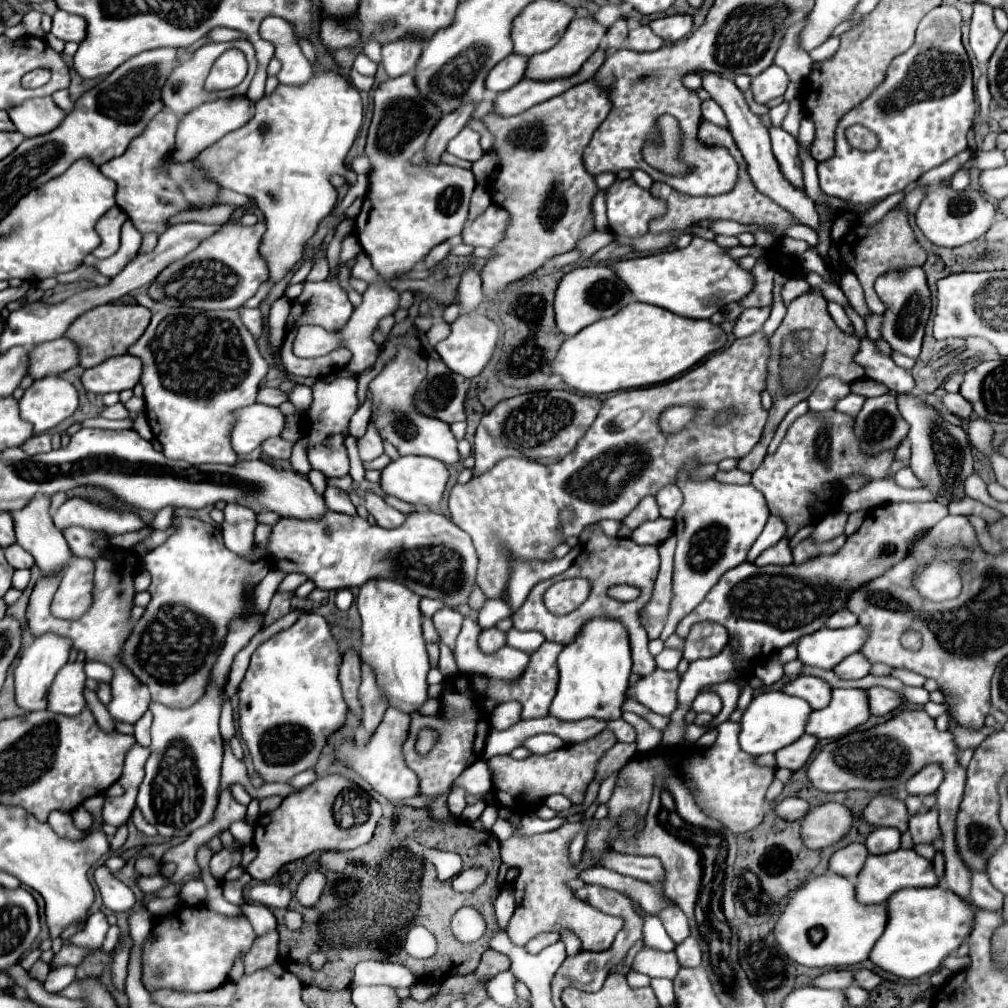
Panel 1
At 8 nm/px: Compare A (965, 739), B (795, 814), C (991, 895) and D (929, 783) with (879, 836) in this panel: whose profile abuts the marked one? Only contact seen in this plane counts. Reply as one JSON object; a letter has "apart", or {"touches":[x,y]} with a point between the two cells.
{"A":"apart","B":"apart","C":"apart","D":"apart"}

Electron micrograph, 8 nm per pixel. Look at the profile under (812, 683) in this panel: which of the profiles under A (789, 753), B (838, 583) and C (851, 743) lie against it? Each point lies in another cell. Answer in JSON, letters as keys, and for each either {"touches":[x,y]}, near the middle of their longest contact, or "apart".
{"A":"apart","B":"apart","C":"apart"}

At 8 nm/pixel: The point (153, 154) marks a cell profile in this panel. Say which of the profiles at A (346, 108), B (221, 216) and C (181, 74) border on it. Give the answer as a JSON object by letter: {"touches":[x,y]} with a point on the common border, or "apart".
{"A":{"touches":[208,175]},"B":{"touches":[191,208]},"C":{"touches":[173,112]}}

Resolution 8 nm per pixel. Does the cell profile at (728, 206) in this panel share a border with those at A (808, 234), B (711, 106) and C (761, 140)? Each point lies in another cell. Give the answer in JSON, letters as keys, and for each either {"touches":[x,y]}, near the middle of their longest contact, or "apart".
{"A":{"touches":[789,228]},"B":{"touches":[715,124]},"C":{"touches":[755,185]}}

